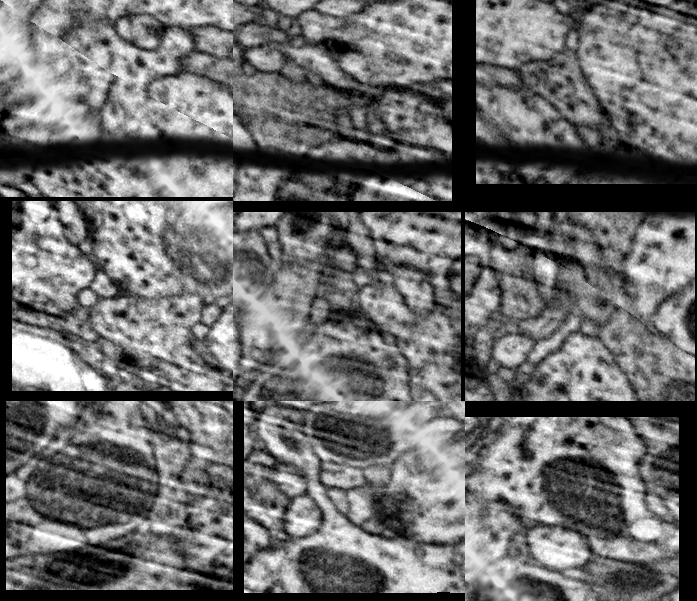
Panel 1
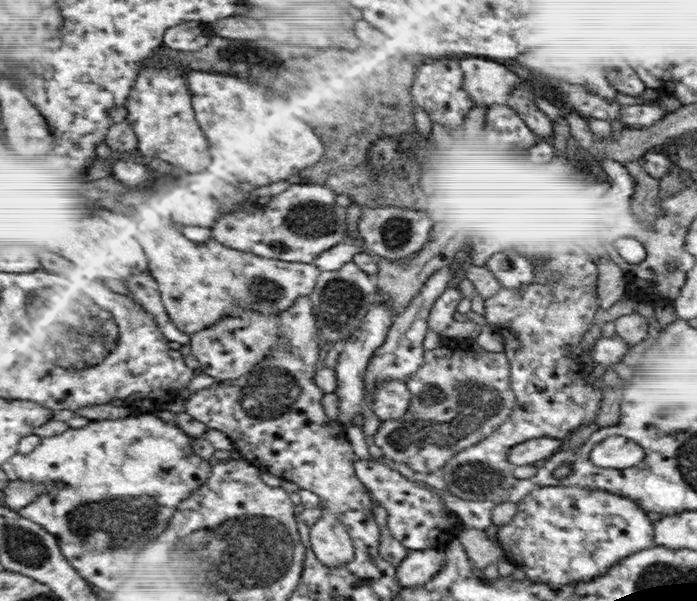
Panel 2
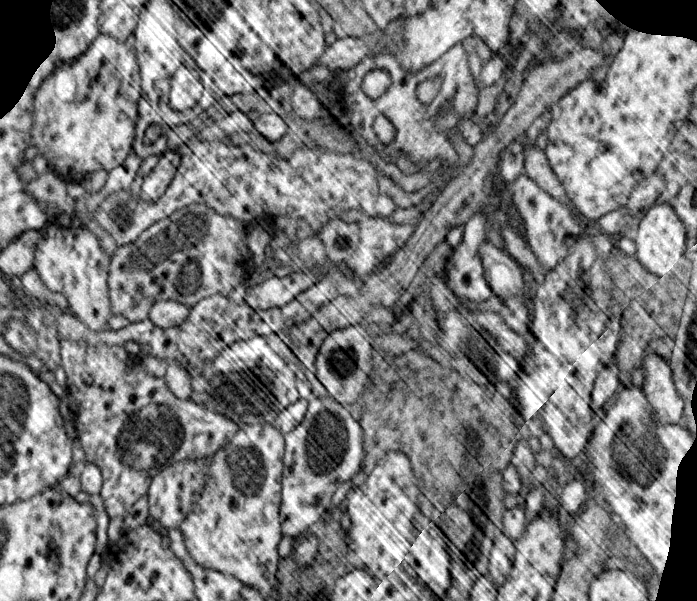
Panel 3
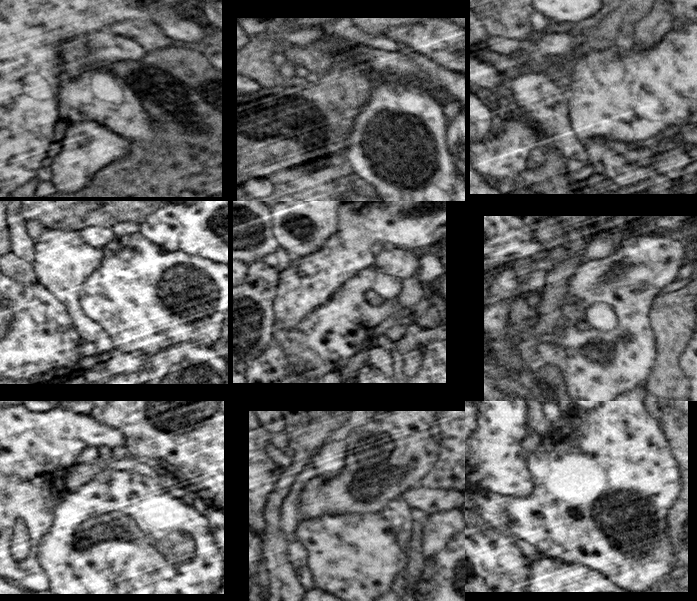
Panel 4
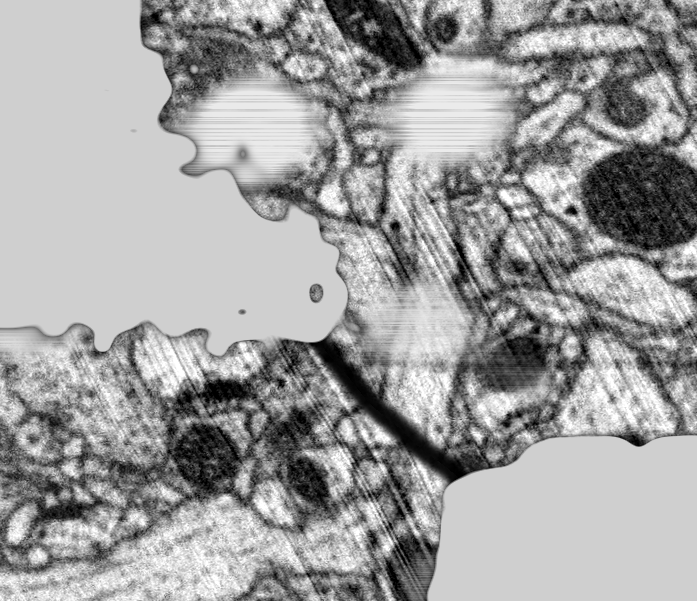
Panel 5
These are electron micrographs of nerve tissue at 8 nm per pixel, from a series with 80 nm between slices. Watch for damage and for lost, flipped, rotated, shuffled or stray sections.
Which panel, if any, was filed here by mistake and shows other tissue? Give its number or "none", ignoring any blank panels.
5

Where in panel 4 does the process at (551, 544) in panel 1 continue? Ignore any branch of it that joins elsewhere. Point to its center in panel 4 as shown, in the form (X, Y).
(549, 580)

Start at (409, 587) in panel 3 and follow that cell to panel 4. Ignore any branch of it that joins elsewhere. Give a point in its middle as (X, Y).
(89, 147)

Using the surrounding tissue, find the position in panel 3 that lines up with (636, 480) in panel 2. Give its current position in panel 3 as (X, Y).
(163, 59)

